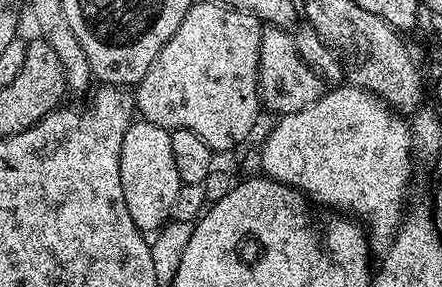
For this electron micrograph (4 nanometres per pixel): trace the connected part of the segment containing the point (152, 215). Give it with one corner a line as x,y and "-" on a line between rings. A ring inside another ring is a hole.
138,119
128,127
120,147
120,183
124,187
124,203
128,203
132,223
143,231
157,231
170,221
172,203
183,184
180,175
176,175
170,135
171,130

